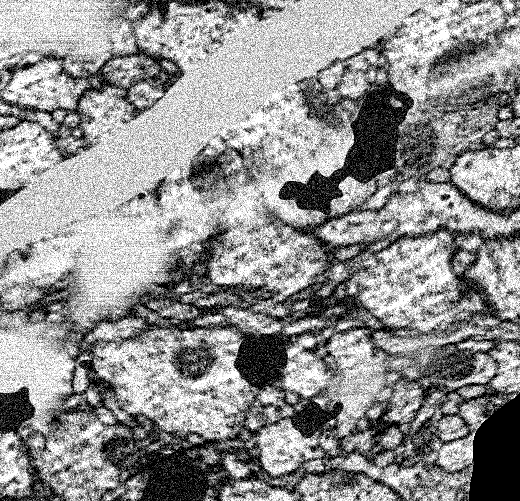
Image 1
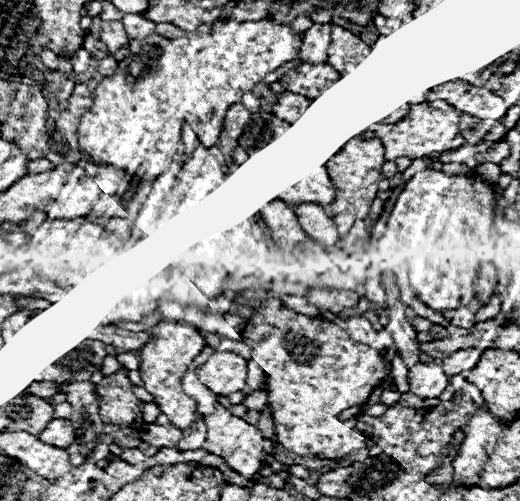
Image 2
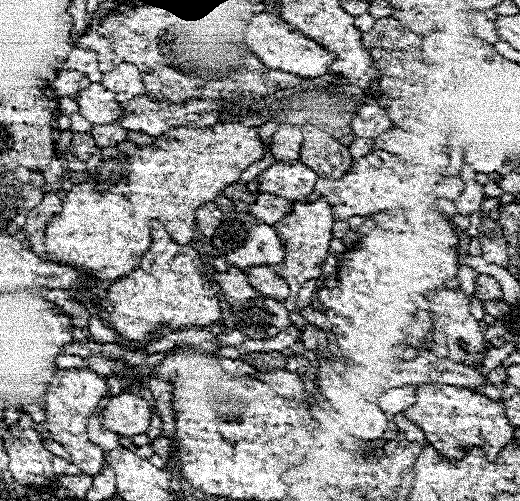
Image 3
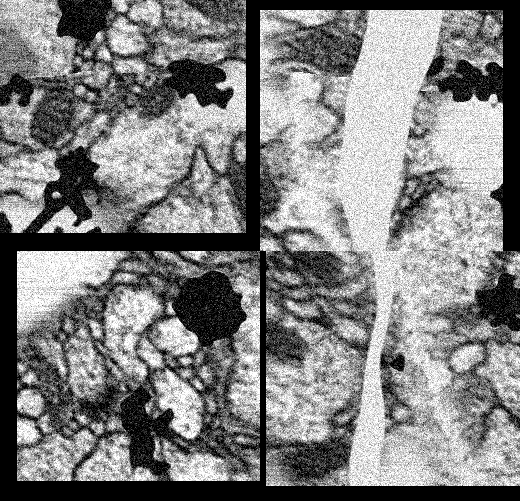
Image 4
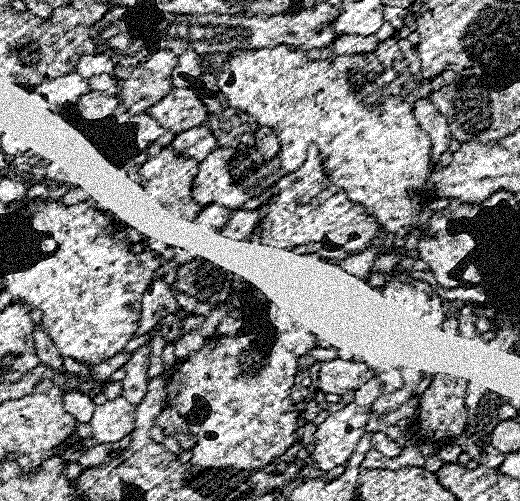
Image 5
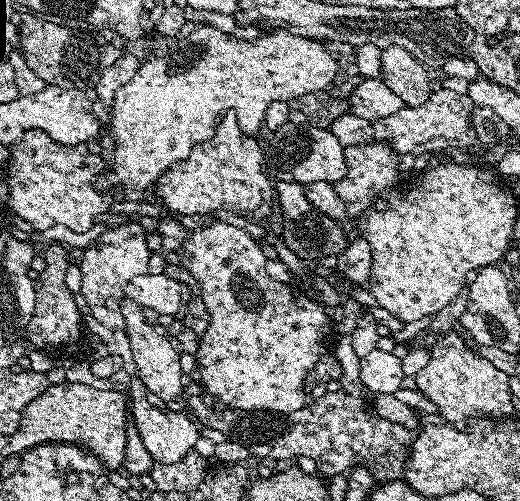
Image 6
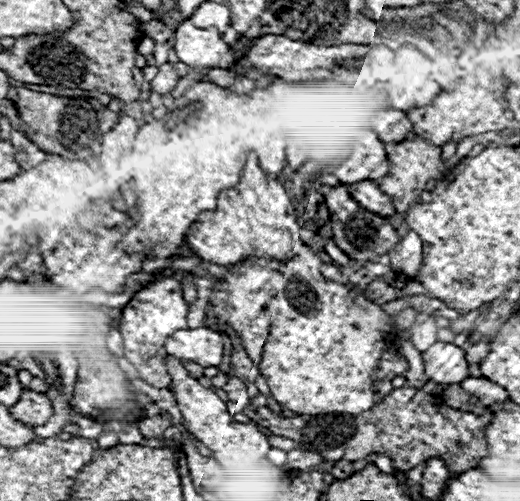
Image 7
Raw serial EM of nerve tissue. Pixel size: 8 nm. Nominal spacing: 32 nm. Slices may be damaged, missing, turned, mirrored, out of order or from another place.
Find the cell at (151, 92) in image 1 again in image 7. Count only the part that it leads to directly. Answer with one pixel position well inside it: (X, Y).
(394, 127)

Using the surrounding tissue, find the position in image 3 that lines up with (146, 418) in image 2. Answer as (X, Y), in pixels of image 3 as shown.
(55, 470)

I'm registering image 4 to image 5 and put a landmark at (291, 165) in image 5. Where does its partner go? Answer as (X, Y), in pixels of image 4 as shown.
(219, 165)

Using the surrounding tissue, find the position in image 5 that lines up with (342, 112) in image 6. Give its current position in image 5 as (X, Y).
(206, 126)

